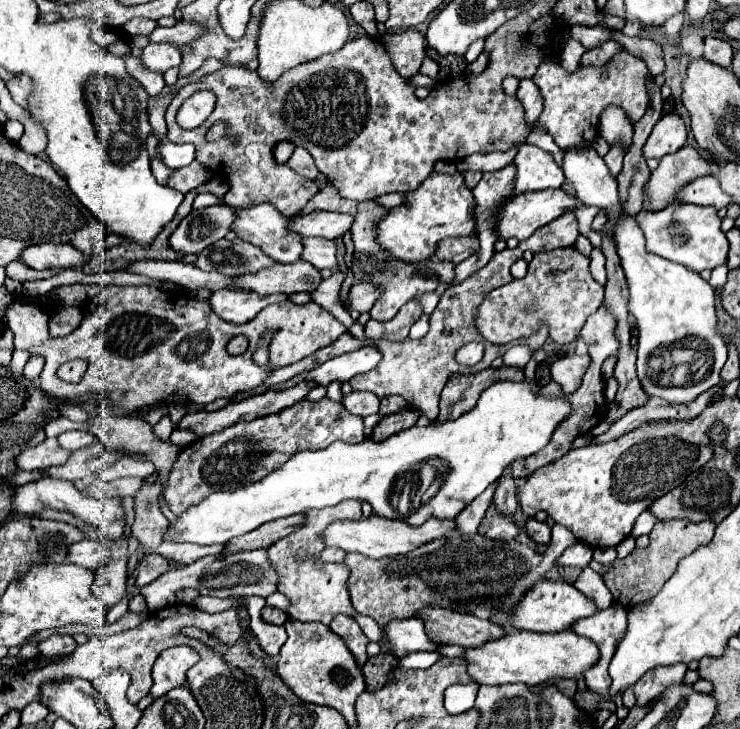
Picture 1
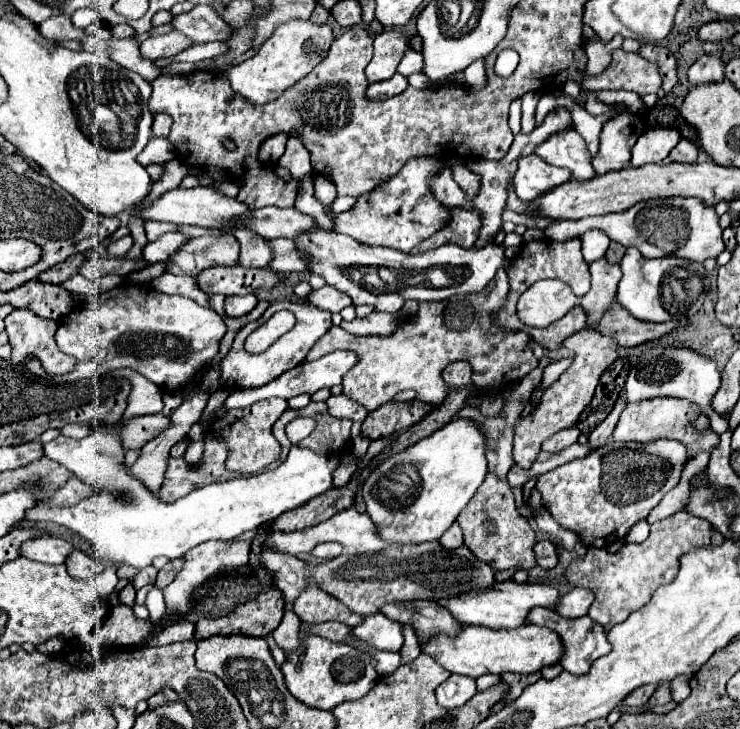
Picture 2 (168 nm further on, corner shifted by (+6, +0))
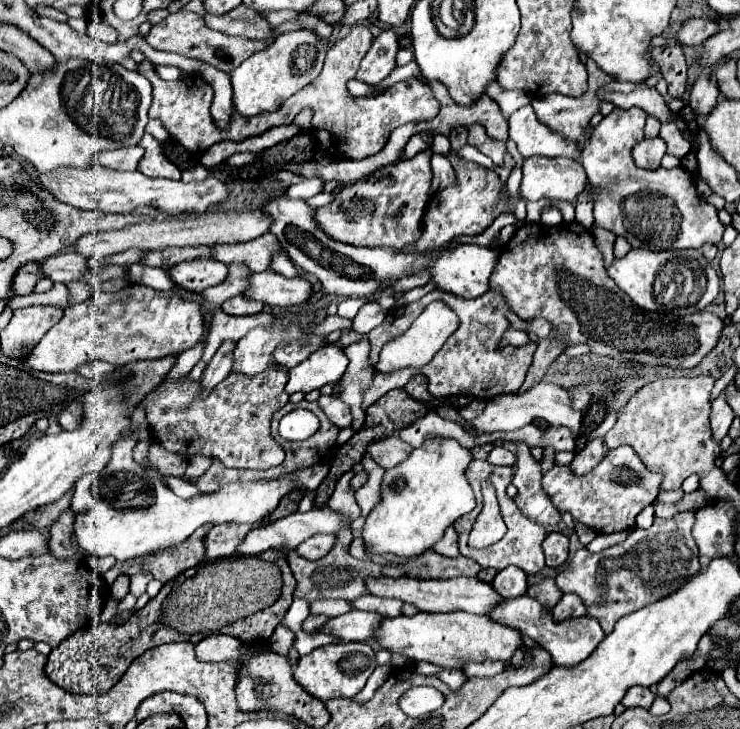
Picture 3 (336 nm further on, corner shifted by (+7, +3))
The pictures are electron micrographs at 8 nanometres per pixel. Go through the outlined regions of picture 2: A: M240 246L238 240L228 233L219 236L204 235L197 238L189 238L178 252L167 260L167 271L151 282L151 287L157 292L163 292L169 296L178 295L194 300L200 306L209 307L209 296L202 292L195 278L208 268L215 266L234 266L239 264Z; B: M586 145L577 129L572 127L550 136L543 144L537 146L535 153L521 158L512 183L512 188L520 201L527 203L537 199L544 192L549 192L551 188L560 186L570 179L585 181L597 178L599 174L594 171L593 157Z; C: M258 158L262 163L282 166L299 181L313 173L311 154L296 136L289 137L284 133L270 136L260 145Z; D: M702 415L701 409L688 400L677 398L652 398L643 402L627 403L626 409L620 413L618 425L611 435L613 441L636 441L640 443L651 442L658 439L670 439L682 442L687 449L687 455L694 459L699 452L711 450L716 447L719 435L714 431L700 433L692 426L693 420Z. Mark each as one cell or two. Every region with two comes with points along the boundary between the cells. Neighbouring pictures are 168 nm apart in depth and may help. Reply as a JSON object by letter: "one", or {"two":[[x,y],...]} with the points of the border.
{"A":{"two":[[166,271],[177,275],[191,275],[194,278]]},"B":{"two":[[535,153],[552,165],[564,167],[570,173],[571,178]]},"C":{"two":[[289,137],[286,140],[283,153],[275,163]]},"D":"one"}

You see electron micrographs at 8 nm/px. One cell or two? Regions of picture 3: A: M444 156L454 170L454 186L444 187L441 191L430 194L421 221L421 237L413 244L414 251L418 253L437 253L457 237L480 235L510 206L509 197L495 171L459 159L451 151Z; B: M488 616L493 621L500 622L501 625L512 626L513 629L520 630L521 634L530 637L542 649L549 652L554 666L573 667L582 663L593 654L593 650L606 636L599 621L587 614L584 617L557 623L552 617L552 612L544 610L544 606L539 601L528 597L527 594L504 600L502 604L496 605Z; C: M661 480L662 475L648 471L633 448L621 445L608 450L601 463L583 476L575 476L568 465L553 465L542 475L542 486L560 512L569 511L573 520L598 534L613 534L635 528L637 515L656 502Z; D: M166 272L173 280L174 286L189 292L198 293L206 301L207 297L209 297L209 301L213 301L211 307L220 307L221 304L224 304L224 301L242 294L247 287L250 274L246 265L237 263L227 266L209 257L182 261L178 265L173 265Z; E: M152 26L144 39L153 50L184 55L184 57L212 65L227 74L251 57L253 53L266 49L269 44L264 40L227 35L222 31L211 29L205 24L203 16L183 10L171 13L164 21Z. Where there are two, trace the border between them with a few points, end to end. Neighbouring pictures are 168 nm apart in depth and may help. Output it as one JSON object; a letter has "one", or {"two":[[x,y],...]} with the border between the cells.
{"A":"one","B":"one","C":"one","D":{"two":[[229,266],[227,275],[221,283],[205,288],[199,293]]},"E":"one"}

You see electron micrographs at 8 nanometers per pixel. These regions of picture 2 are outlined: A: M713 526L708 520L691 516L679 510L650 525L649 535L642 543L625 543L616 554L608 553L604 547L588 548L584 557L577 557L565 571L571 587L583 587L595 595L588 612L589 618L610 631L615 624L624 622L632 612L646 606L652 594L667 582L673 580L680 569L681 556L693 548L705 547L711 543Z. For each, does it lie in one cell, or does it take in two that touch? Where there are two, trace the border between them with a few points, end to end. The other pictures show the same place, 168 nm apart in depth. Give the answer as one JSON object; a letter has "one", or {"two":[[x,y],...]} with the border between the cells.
{"A":"one"}

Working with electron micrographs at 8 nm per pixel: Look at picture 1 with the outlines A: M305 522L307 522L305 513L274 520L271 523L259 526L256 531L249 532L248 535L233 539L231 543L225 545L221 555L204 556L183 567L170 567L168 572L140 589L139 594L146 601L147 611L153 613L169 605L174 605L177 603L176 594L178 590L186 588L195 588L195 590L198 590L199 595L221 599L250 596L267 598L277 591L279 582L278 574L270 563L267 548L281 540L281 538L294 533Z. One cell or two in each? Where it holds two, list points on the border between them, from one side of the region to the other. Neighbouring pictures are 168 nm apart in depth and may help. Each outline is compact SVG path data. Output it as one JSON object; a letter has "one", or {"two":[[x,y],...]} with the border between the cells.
{"A":{"two":[[266,549],[259,547],[223,554]]}}

